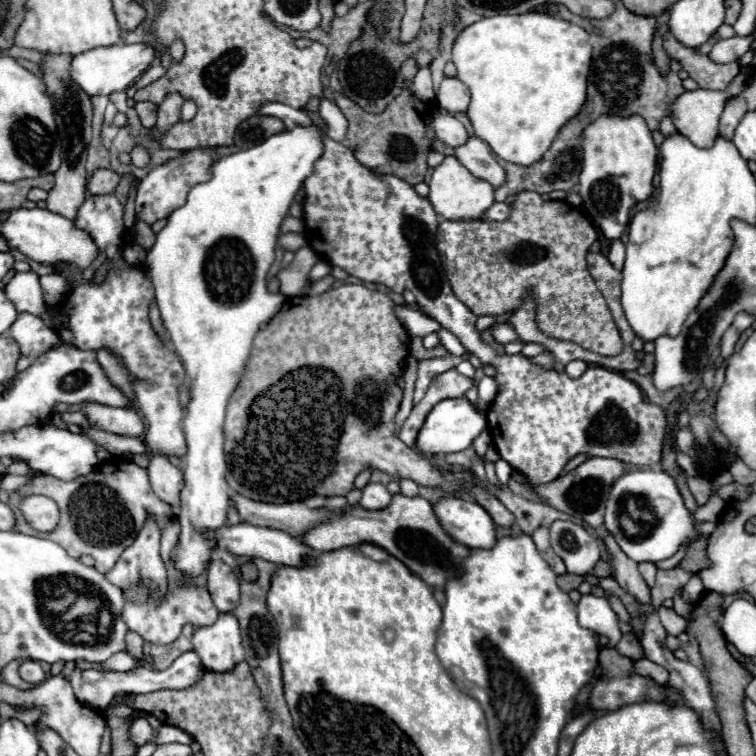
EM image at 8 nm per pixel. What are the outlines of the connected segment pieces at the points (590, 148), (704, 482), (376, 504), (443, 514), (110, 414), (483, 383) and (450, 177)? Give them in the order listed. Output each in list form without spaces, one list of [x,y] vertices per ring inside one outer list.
[[[640,115],[632,117],[598,117],[584,129],[580,197],[590,219],[608,239],[618,239],[630,219],[630,209],[652,197],[652,177],[656,173],[658,149],[652,133]]]
[[[688,477],[688,487],[690,487],[692,495],[696,497],[698,505],[704,505],[708,501],[708,497],[712,495],[712,483],[704,477]]]
[[[368,483],[362,489],[362,499],[360,499],[360,507],[376,511],[376,509],[384,509],[388,507],[392,495],[388,493],[388,489],[382,483]]]
[[[448,495],[434,503],[434,515],[456,543],[470,549],[490,549],[496,543],[494,521],[476,501]]]
[[[82,403],[80,413],[86,415],[92,427],[144,441],[144,423],[134,409],[118,409],[100,403]]]
[[[482,377],[480,379],[480,383],[477,384],[478,390],[478,402],[476,405],[482,409],[482,411],[486,411],[488,407],[490,407],[490,403],[492,403],[492,399],[494,399],[494,395],[496,395],[496,381],[492,379],[492,377]]]
[[[450,155],[444,157],[444,161],[438,167],[434,167],[428,199],[442,219],[452,219],[452,221],[480,219],[484,211],[490,209],[490,205],[494,203],[494,189],[486,181],[474,177],[454,155]]]

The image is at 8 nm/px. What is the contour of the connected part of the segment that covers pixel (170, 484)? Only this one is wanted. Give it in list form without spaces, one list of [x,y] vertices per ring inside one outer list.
[[[152,455],[148,465],[150,485],[156,497],[160,497],[164,503],[172,505],[174,509],[180,507],[180,489],[182,489],[182,473],[178,467],[174,467],[166,457]]]

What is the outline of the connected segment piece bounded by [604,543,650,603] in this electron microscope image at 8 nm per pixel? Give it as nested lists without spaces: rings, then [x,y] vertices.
[[[604,543],[604,545],[612,555],[614,579],[620,583],[620,587],[624,591],[628,591],[636,601],[650,603],[650,589],[648,589],[646,581],[642,579],[636,563],[630,557],[626,557],[626,553],[616,543]]]

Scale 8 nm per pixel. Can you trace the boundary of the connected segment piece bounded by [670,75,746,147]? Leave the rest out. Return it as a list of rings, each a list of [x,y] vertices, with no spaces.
[[[738,75],[726,91],[710,91],[710,89],[684,91],[670,105],[670,119],[676,125],[676,129],[682,135],[686,135],[696,147],[710,147],[714,143],[714,137],[718,135],[718,119],[722,115],[726,99],[732,97],[732,95],[738,95],[744,87],[746,87],[746,75]]]

